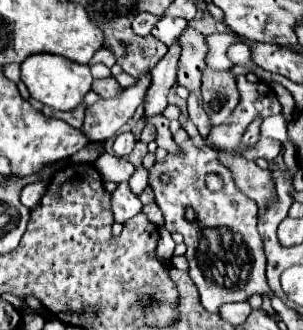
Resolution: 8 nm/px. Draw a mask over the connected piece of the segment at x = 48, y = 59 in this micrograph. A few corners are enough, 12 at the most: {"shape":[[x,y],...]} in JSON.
{"shape":[[57,54],[21,64],[29,94],[75,110],[91,90],[87,64]]}

